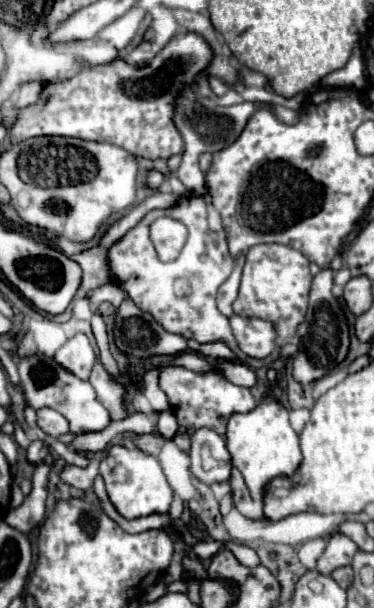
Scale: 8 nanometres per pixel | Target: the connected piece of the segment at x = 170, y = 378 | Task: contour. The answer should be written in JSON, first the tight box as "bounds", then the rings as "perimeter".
{"bounds":[158,366,258,452],"perimeter":[[[162,366],[158,370],[158,384],[166,392],[168,402],[172,412],[178,418],[180,432],[174,440],[174,444],[188,452],[190,448],[190,434],[198,428],[210,428],[224,436],[226,432],[226,422],[234,412],[250,412],[258,402],[252,398],[248,388],[234,386],[232,382],[224,380],[218,372],[206,372],[206,374],[196,374],[180,366]]]}

